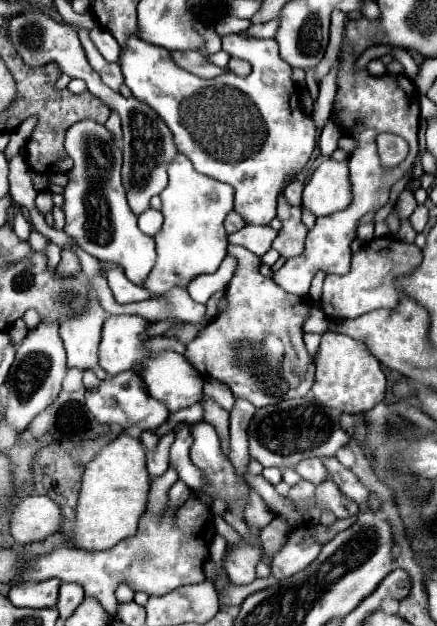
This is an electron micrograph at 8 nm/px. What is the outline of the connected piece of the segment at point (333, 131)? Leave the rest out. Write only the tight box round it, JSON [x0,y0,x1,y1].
[318,119,342,157]

